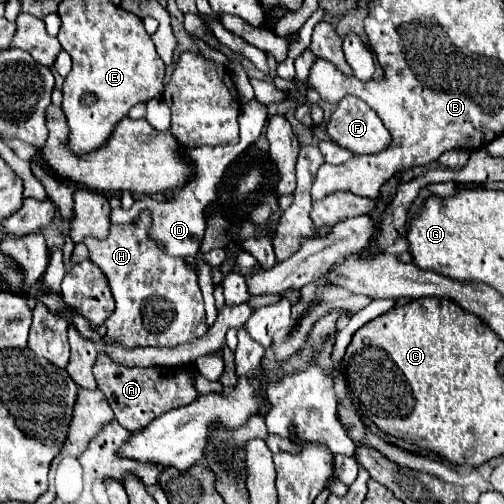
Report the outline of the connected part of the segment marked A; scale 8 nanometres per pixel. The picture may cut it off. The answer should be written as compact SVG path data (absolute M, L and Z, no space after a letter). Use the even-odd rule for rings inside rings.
M98 352L94 362L94 378L98 382L98 388L104 392L108 404L112 406L114 417L120 426L126 430L140 430L140 426L146 426L152 422L152 418L166 414L168 410L180 408L182 404L190 404L198 398L192 378L196 374L194 366L152 366L152 368L128 368L118 362L114 362L108 354Z

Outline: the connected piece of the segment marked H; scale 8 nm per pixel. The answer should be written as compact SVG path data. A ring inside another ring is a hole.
M144 212L140 222L132 226L112 226L106 240L84 240L90 250L90 260L100 266L112 288L116 308L106 320L106 334L116 338L122 348L172 348L192 342L208 332L198 276L182 262L182 258L160 254L160 248L148 238L148 226L150 214Z

